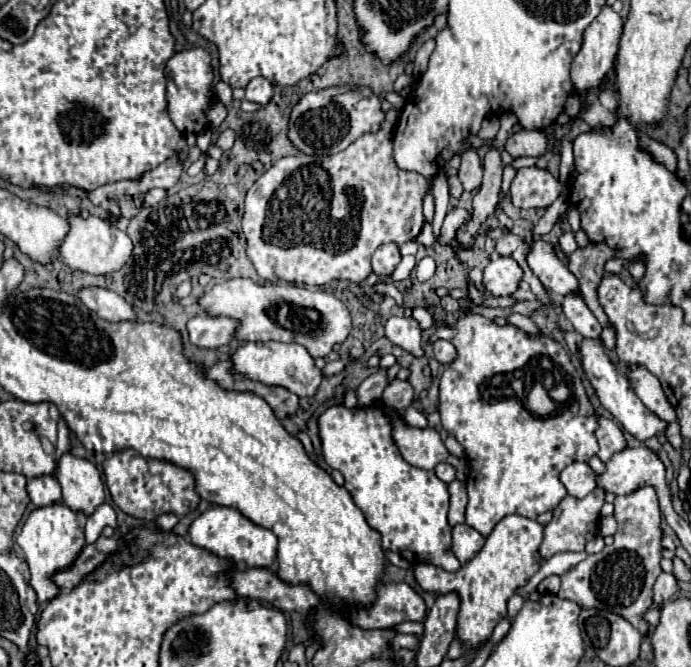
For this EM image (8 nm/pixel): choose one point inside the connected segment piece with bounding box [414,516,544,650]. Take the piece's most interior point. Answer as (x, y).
(510, 556)

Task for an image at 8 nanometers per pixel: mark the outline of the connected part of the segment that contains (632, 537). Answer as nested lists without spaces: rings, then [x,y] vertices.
[[[646,486],[628,496],[618,496],[614,500],[614,518],[618,530],[614,534],[614,544],[604,546],[602,552],[590,554],[576,568],[562,576],[560,598],[574,600],[582,608],[596,608],[618,614],[626,618],[642,636],[648,636],[648,622],[644,614],[652,608],[652,586],[656,576],[660,576],[662,560],[662,512],[658,508],[658,498],[654,488]]]

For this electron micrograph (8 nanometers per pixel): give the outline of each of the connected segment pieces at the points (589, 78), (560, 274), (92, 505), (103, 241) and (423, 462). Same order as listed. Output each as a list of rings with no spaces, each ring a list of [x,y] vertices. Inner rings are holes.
[[[604,6],[602,12],[598,14],[598,18],[586,28],[582,50],[576,54],[576,58],[572,62],[572,82],[574,82],[574,90],[578,94],[588,92],[592,88],[600,88],[600,84],[604,82],[606,74],[614,66],[620,36],[622,36],[622,20],[620,20],[620,16],[610,6]]]
[[[532,240],[528,244],[526,262],[528,262],[530,270],[540,278],[544,288],[550,290],[552,294],[556,294],[558,298],[578,290],[578,280],[562,264],[562,260],[556,252],[556,246],[552,242]]]
[[[64,454],[56,468],[56,480],[62,486],[64,504],[74,512],[90,516],[100,504],[104,504],[104,484],[92,462]]]
[[[70,216],[70,232],[64,238],[60,246],[62,262],[68,264],[72,270],[80,270],[84,274],[112,274],[120,270],[128,260],[132,260],[132,240],[126,232],[118,230],[110,222],[90,216],[90,218],[78,218]]]
[[[400,416],[392,420],[392,438],[402,458],[416,468],[432,470],[448,458],[448,450],[444,450],[444,442],[436,430],[412,428]]]

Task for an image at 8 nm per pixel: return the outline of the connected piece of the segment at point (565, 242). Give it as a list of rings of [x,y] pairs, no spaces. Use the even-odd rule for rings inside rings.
[[[564,232],[564,234],[560,236],[558,246],[560,246],[560,250],[562,250],[562,252],[566,252],[566,254],[572,254],[572,252],[578,248],[578,244],[576,244],[576,240],[574,240],[574,234],[572,234],[572,232]]]

